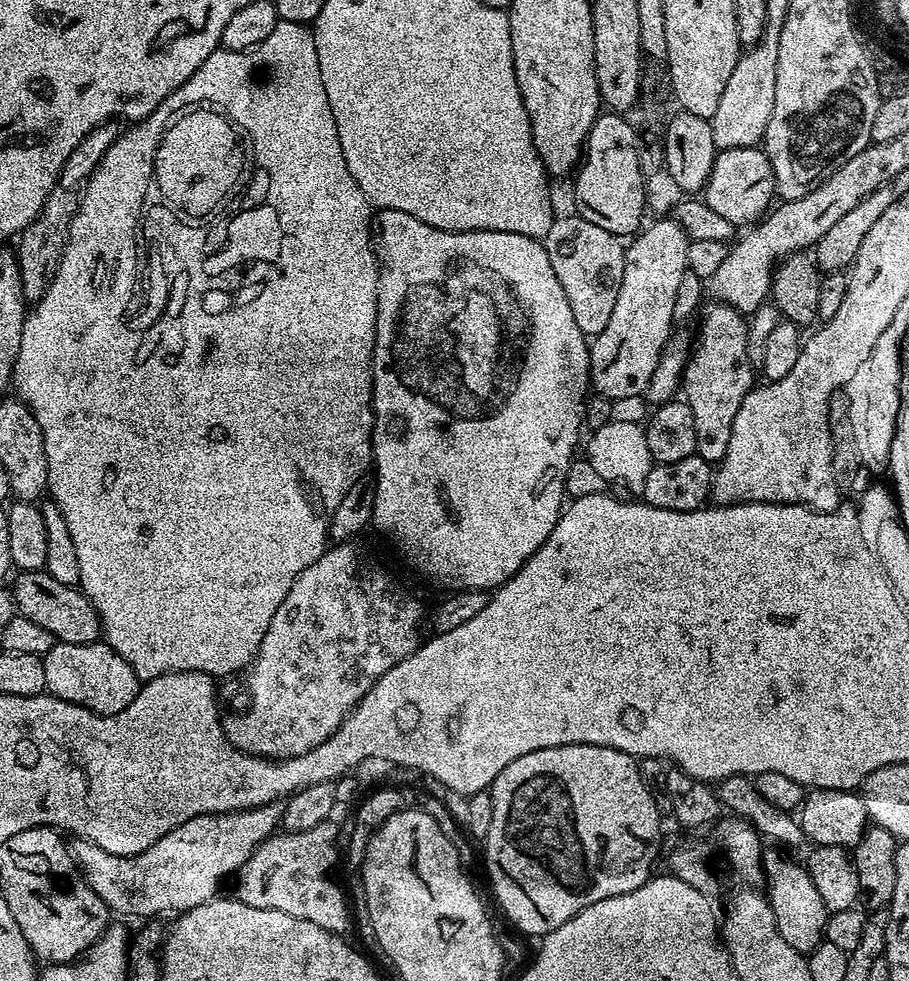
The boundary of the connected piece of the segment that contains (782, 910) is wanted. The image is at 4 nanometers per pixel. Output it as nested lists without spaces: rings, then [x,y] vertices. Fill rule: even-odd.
[[[765,851],[762,856],[762,880],[768,883],[766,895],[768,905],[774,910],[774,922],[778,922],[778,930],[782,938],[786,938],[794,950],[809,954],[825,941],[824,931],[828,921],[829,910],[822,902],[814,882],[810,882],[810,874],[803,863],[791,860],[780,852]]]

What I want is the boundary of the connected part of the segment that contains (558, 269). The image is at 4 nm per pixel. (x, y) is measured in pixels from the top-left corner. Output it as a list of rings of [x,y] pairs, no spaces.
[[[560,214],[542,243],[562,290],[566,290],[566,302],[570,302],[578,330],[582,330],[585,338],[602,334],[606,322],[610,322],[610,313],[614,310],[614,302],[618,302],[618,290],[622,286],[625,245],[621,237],[594,226],[594,222],[586,222],[581,216]]]

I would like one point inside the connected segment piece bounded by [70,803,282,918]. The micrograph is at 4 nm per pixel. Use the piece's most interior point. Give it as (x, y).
(184, 868)

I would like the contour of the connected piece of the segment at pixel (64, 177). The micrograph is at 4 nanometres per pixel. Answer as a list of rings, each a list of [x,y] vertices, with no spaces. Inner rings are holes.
[[[107,120],[105,124],[92,128],[90,134],[86,134],[86,138],[78,142],[78,146],[74,146],[74,151],[70,158],[66,158],[58,174],[58,182],[54,182],[54,190],[50,190],[42,210],[36,215],[34,222],[30,222],[30,226],[19,233],[20,245],[14,248],[14,255],[22,274],[25,301],[35,302],[42,298],[42,294],[46,294],[60,259],[64,257],[70,222],[74,222],[74,214],[78,214],[88,179],[94,174],[98,162],[102,162],[106,150],[110,150],[113,142],[120,137],[122,128],[118,125],[116,120]]]

